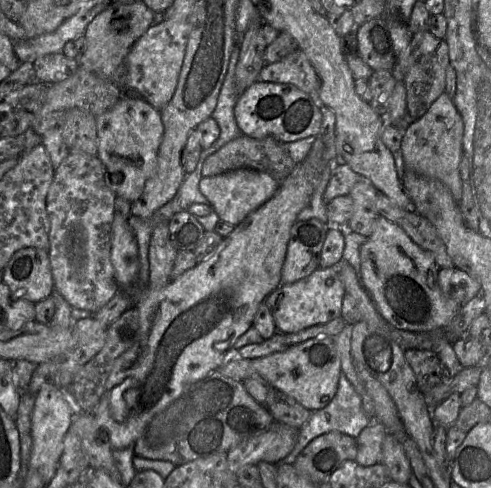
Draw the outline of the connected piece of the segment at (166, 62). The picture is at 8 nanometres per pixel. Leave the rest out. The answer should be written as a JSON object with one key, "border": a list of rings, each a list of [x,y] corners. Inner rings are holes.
{"border":[[[163,20],[151,25],[127,55],[124,89],[137,91],[151,106],[162,110],[175,93],[189,33],[190,26],[187,20]]]}

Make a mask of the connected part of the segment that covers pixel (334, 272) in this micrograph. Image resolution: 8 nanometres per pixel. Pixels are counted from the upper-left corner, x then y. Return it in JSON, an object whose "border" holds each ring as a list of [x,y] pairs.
{"border":[[[338,267],[318,268],[306,278],[280,285],[264,302],[272,313],[277,331],[291,334],[340,317],[345,294]]]}

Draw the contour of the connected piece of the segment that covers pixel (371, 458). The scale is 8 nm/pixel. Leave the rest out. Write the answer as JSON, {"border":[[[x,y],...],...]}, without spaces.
{"border":[[[372,420],[356,437],[357,454],[354,461],[364,467],[380,463],[381,446],[385,436],[385,427],[380,422]]]}

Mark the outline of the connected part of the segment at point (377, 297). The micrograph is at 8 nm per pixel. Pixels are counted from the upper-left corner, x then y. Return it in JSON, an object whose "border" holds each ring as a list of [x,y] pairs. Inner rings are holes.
{"border":[[[382,216],[377,217],[372,234],[360,247],[360,283],[369,293],[380,315],[399,330],[427,333],[445,329],[457,313],[460,306],[444,295],[438,285],[438,270],[439,266],[429,252],[419,248],[401,227]]]}

